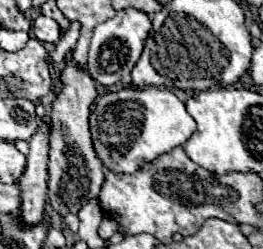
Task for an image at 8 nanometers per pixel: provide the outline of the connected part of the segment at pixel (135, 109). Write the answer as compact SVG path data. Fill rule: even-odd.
M148 86L142 90L120 88L116 92L106 92L94 102L90 112L90 134L96 156L100 158L102 166L112 170L114 174L134 174L144 162L148 164L154 158L174 150L176 146L184 146L186 140L194 134L194 130L196 130L194 118L186 112L186 106L174 96L174 92L156 86Z

